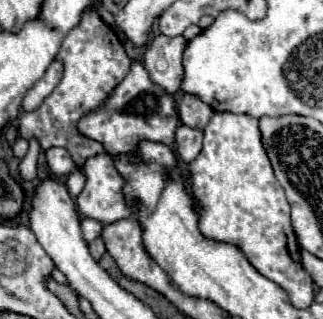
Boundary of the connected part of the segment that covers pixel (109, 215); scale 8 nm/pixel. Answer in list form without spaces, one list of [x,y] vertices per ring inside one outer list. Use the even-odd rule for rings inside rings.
[[[102,152],[100,156],[94,156],[94,158],[88,158],[84,162],[84,166],[92,166],[92,170],[86,170],[86,186],[82,190],[82,194],[78,196],[76,204],[78,204],[78,212],[84,216],[84,218],[94,218],[94,220],[100,220],[102,224],[112,224],[116,220],[122,220],[122,218],[128,218],[128,216],[134,216],[138,212],[138,202],[132,202],[128,204],[122,188],[124,188],[124,178],[120,176],[120,172],[114,168],[114,160],[110,154]]]

